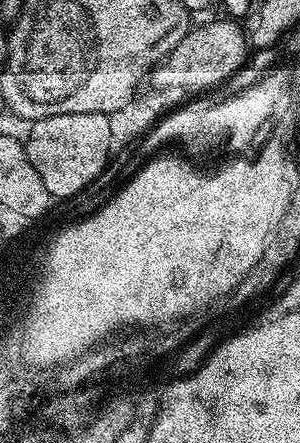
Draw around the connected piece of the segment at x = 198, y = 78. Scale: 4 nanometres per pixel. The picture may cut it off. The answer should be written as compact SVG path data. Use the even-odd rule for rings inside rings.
M237 20L206 21L203 25L195 24L190 32L176 43L161 65L155 65L148 81L155 90L173 91L172 89L210 89L221 81L226 81L246 61L248 50L247 36L243 26Z

